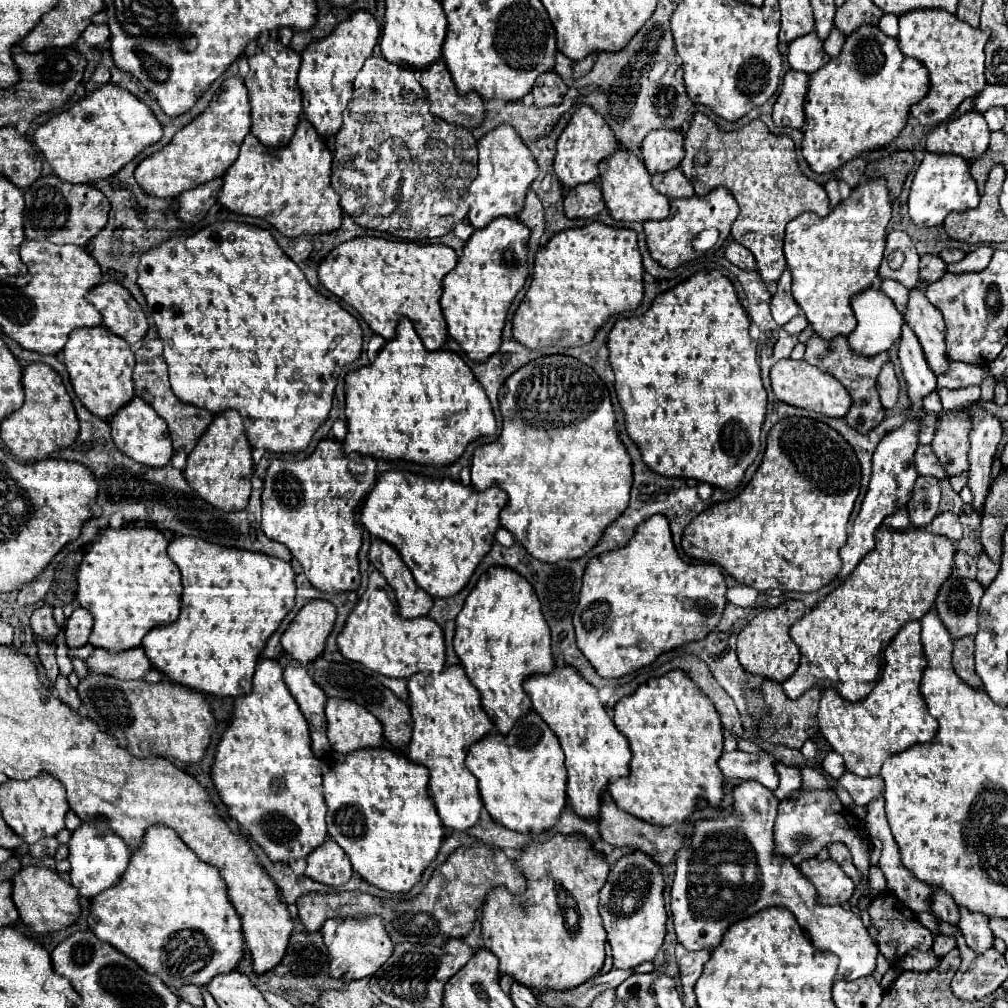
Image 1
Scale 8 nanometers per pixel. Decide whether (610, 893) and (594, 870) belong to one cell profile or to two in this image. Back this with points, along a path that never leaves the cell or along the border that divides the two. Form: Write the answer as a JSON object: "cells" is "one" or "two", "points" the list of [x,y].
{"cells":"two","points":[[607,940],[607,933],[599,912],[599,892],[608,878],[611,866]]}

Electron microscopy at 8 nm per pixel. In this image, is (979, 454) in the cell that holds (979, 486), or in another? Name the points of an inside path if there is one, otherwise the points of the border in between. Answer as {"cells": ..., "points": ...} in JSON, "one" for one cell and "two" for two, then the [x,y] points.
{"cells":"one","points":[[978,469]]}

